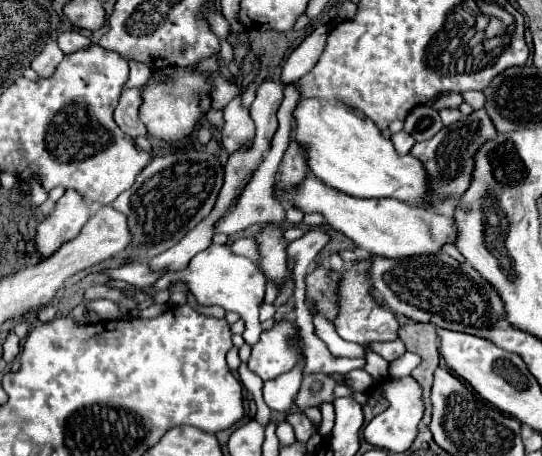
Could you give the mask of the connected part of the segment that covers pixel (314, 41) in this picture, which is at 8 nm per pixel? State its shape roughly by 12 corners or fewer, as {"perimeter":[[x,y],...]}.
{"perimeter":[[319,25],[287,59],[281,81],[295,83],[317,65],[329,25]]}

